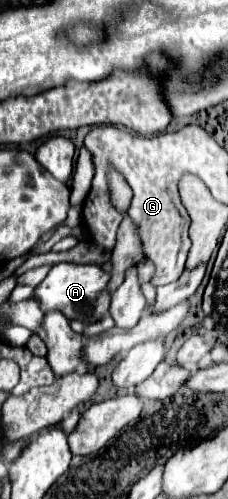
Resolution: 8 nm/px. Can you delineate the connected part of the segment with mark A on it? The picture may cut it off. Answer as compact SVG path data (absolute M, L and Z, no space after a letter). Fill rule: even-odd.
M56 263L46 279L36 287L34 295L40 299L42 311L56 309L68 319L78 319L84 323L100 321L110 309L108 293L108 273L100 265L76 265L76 263Z

